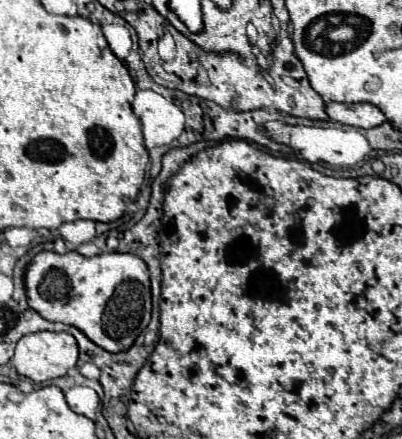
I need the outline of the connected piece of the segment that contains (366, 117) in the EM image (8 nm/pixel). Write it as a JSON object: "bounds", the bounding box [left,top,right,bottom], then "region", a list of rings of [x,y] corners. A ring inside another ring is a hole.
{"bounds":[326,102,386,128],"region":[[[330,102],[326,106],[326,112],[328,112],[330,120],[348,124],[348,126],[358,126],[358,128],[374,128],[374,126],[380,126],[386,122],[384,112],[370,102],[358,102],[358,104]]]}

